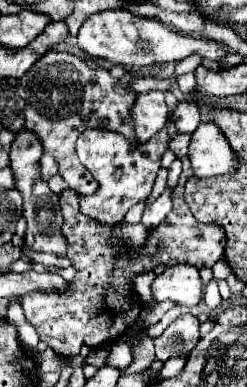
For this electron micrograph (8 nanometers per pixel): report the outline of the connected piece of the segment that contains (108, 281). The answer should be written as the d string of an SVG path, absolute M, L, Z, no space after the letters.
M176 134L168 146L184 162L184 170L172 194L174 206L166 220L148 232L146 244L138 250L128 248L124 242L112 242L112 226L102 226L100 222L94 222L94 218L86 218L78 210L78 194L74 194L74 190L68 188L60 194L60 210L64 216L62 236L68 242L66 258L72 262L76 276L70 280L70 290L64 293L35 292L28 293L21 299L26 320L36 328L40 340L54 348L54 352L76 356L80 352L80 346L86 344L90 348L98 348L120 338L130 326L136 326L144 310L144 304L138 300L138 294L134 290L132 278L136 274L150 272L158 264L172 266L176 262L188 262L196 268L214 266L224 256L226 234L222 226L198 222L184 202L184 184L194 176L194 170L190 170L188 146L188 134Z

